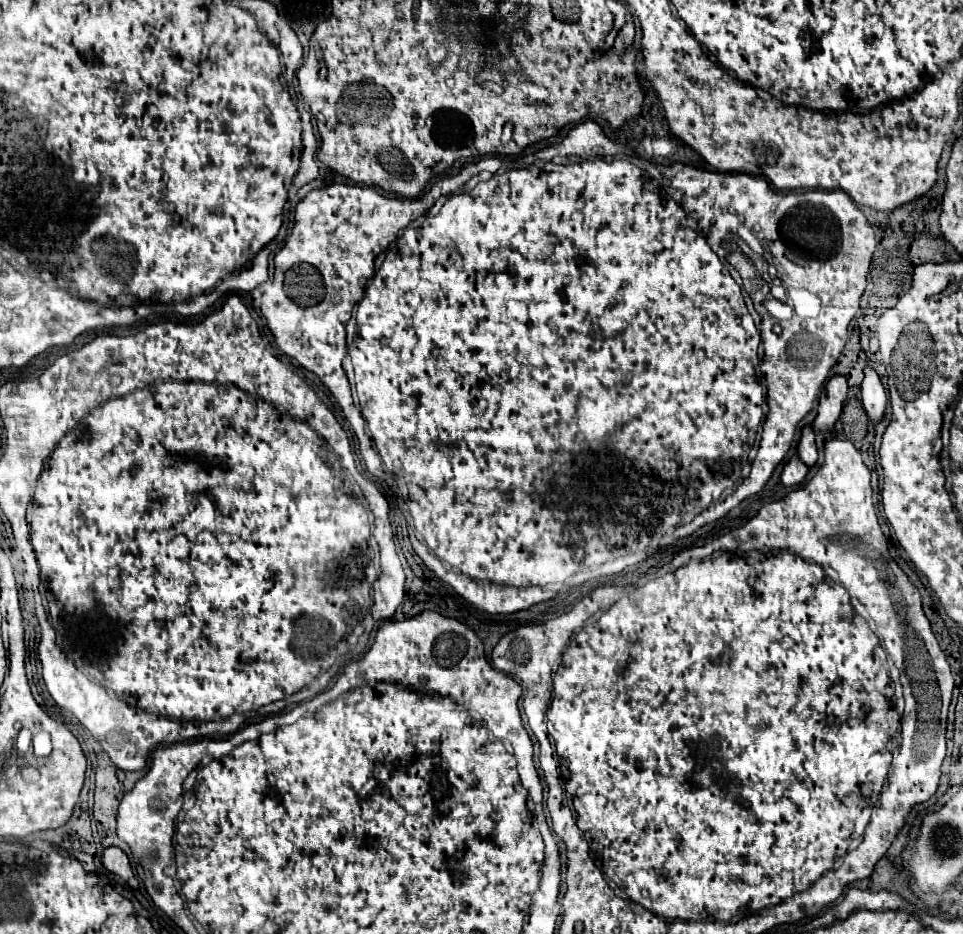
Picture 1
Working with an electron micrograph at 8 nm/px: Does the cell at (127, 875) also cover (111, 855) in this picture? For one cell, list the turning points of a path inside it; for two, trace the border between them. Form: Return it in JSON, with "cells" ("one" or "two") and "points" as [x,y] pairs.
{"cells":"one","points":[[117,865]]}

